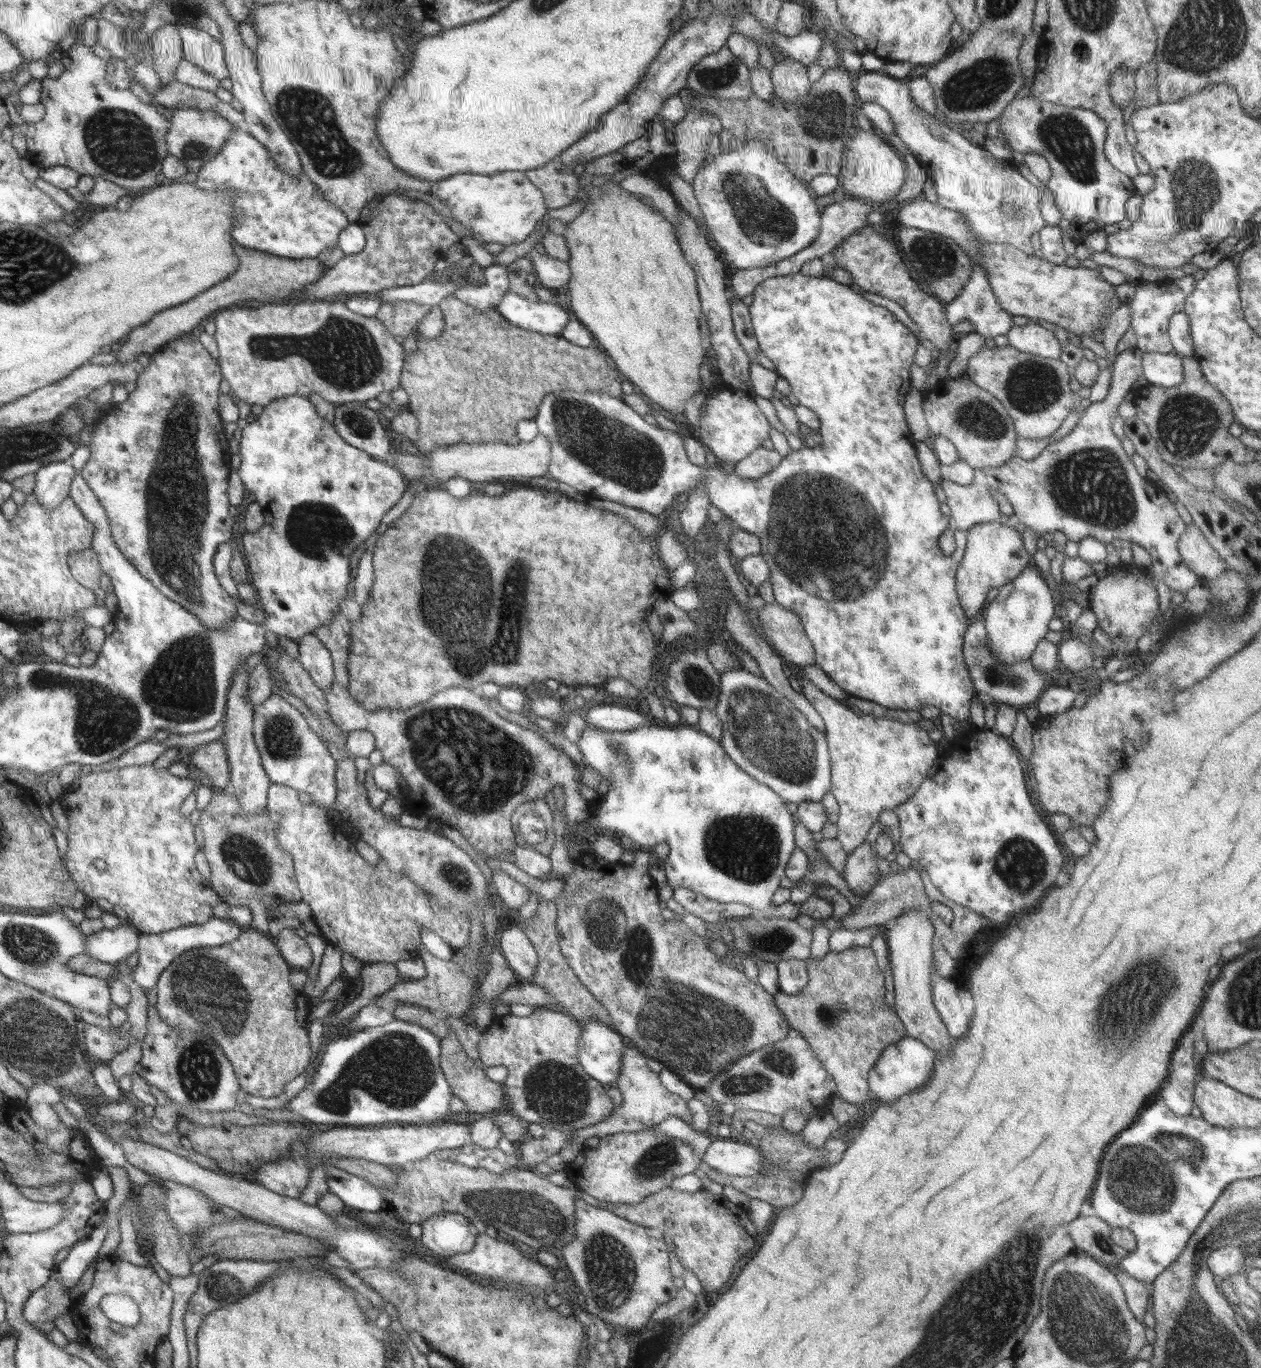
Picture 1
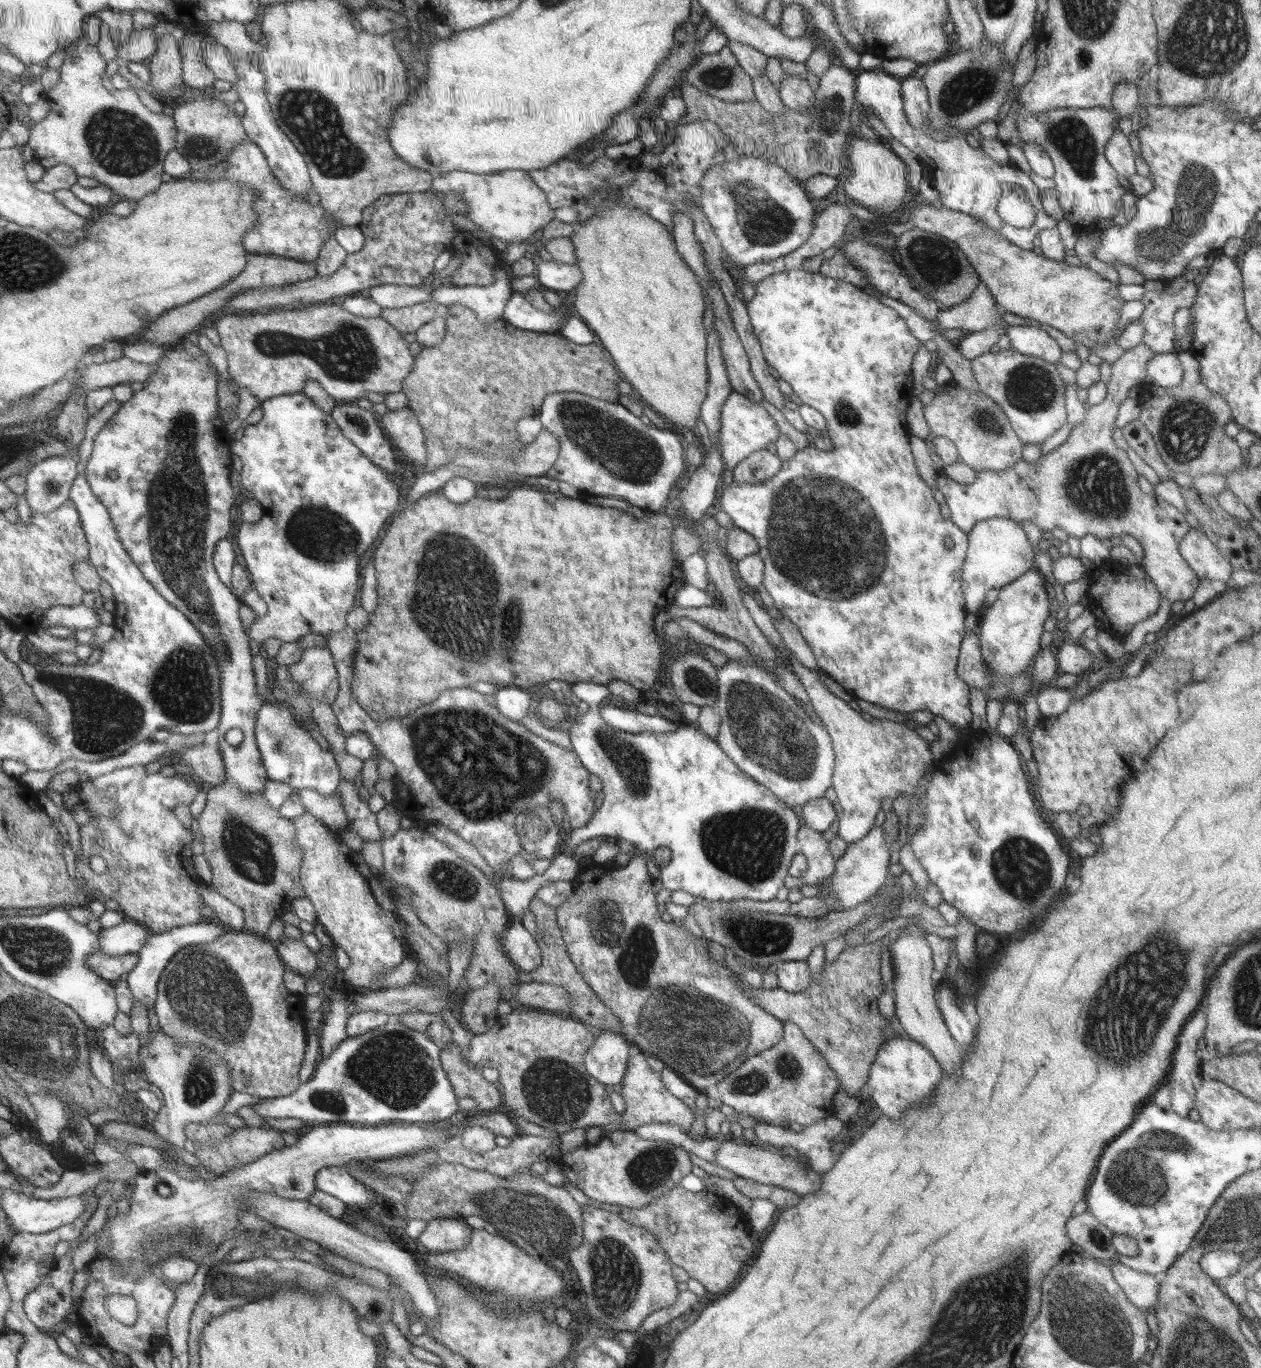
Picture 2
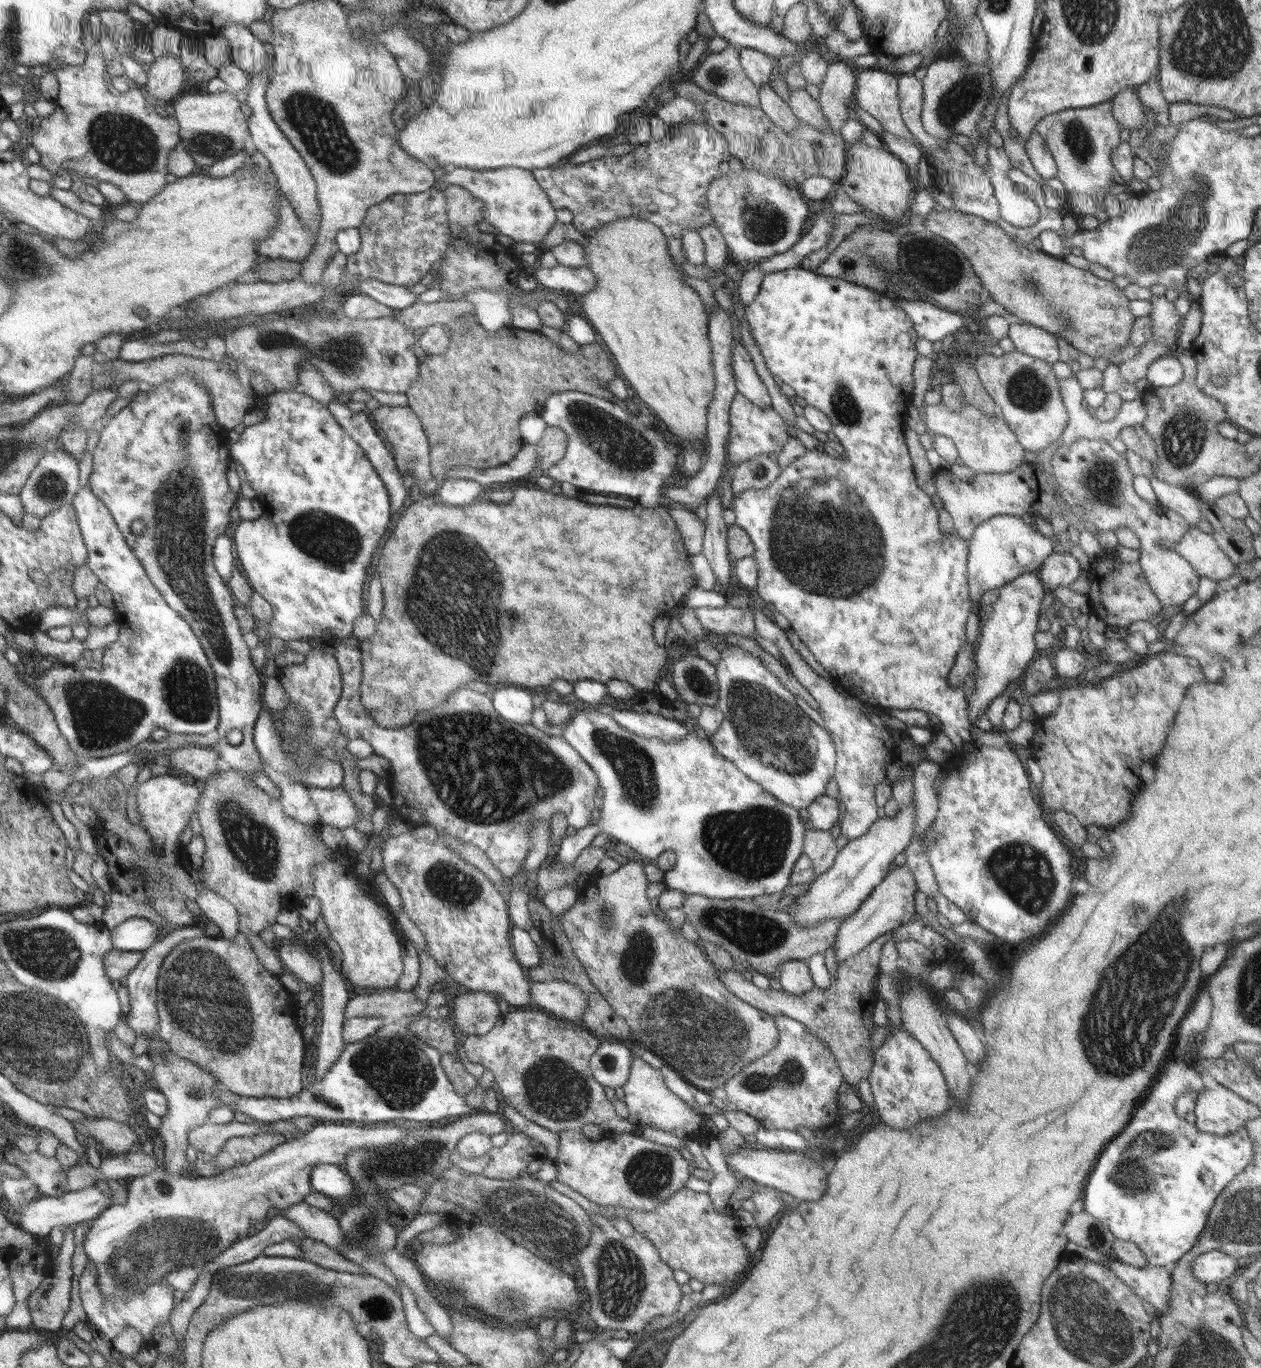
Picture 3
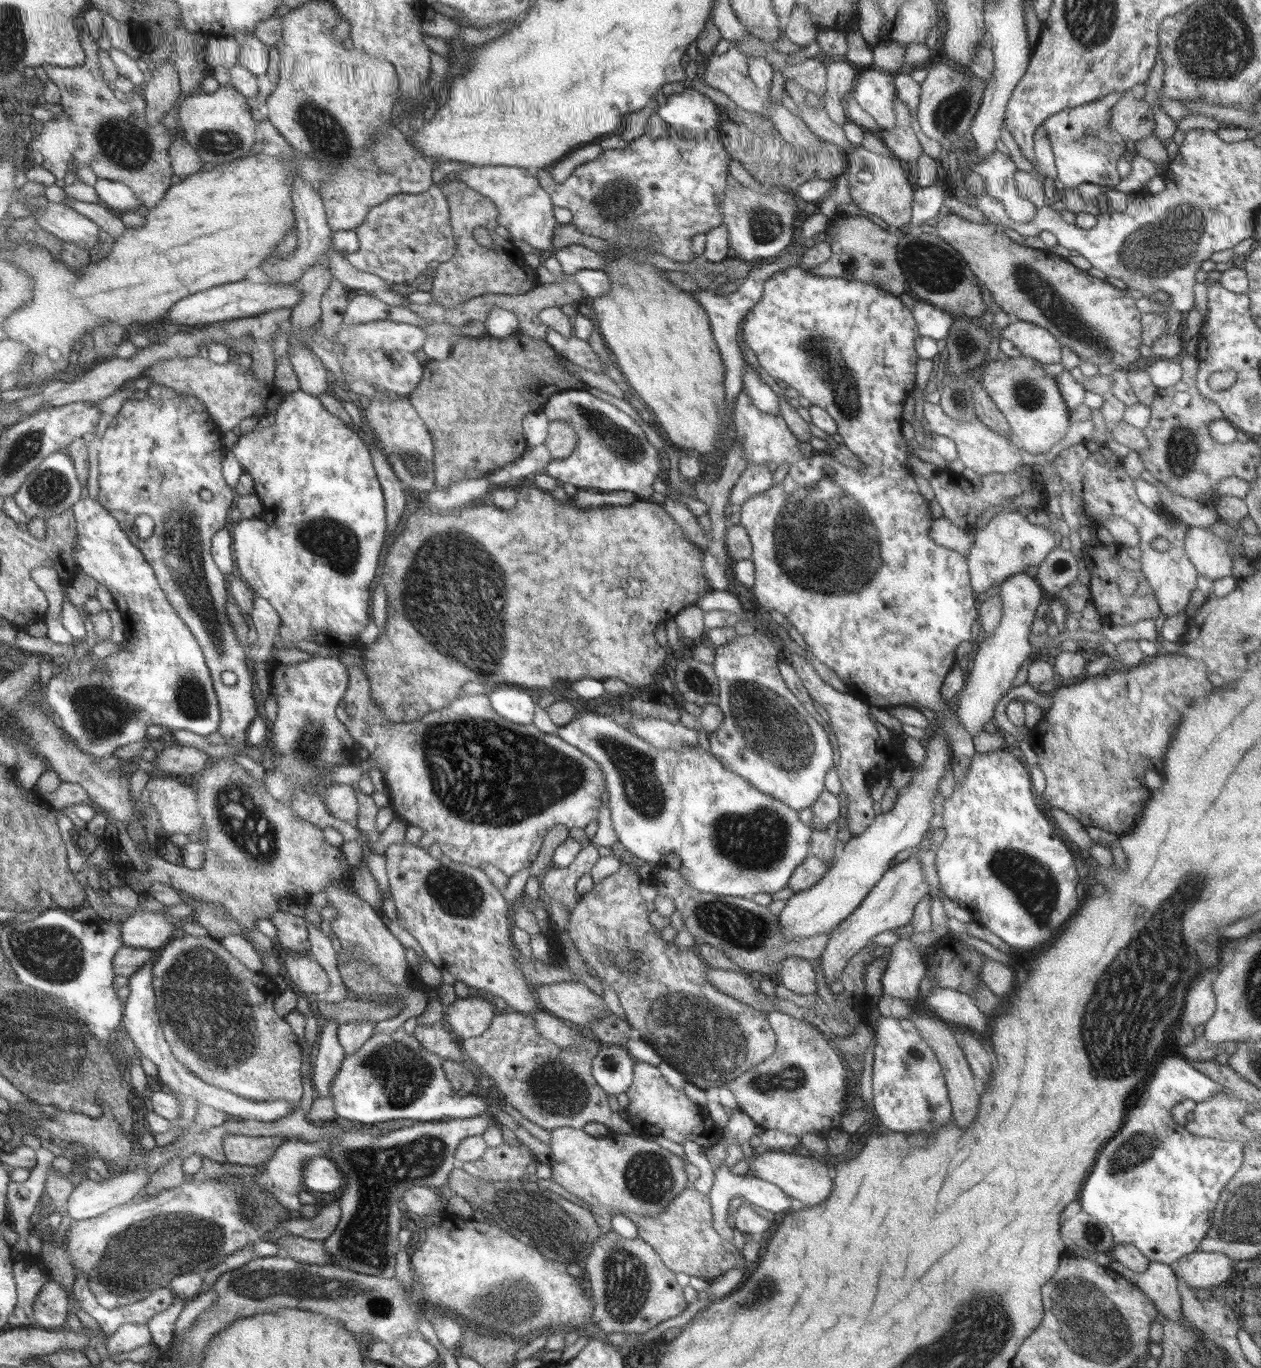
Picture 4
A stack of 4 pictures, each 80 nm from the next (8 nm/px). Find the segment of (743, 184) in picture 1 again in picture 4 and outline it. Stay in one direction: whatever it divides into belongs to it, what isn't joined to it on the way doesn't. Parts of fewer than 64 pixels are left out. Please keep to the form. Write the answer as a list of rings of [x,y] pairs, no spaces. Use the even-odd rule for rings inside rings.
[[[743,186],[738,189],[724,190],[719,195],[723,223],[728,227],[730,257],[743,261],[774,260],[779,258],[785,248],[792,242],[792,226],[802,211],[803,203],[796,197],[795,192],[788,192],[776,186],[770,187],[770,195],[752,191]]]

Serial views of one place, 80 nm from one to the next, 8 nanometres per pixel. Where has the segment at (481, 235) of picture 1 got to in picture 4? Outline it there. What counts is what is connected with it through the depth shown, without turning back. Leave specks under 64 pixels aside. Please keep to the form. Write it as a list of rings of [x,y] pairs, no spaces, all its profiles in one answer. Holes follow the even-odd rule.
[[[484,166],[458,171],[458,180],[474,191],[487,196],[498,209],[499,225],[505,226],[512,234],[512,241],[520,247],[549,250],[552,248],[556,220],[552,216],[552,198],[539,182],[538,175],[531,169],[514,166]]]

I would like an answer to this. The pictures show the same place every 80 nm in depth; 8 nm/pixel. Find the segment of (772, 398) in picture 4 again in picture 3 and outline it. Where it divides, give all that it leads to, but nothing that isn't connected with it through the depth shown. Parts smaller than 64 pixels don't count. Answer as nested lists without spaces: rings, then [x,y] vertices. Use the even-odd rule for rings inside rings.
[[[733,339],[733,369],[738,392],[750,399],[756,406],[770,408],[772,397],[768,387],[760,378],[750,353]]]

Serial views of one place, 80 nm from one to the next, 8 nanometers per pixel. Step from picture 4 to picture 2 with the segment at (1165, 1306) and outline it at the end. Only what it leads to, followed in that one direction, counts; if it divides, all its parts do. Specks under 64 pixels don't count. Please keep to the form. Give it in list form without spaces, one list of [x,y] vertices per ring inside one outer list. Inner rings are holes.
[[[1128,1261],[1114,1264],[1111,1267],[1113,1277],[1123,1288],[1132,1304],[1138,1308],[1152,1310],[1159,1303],[1160,1276],[1141,1272]]]

